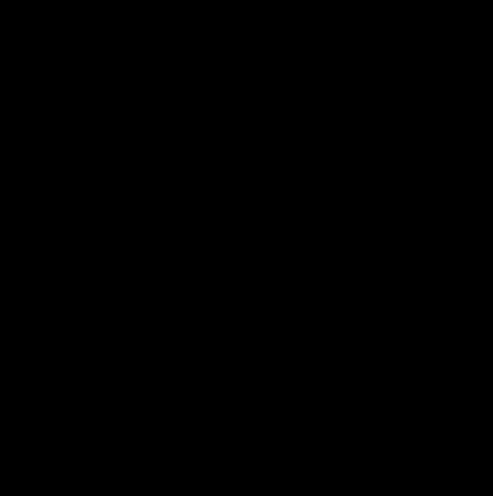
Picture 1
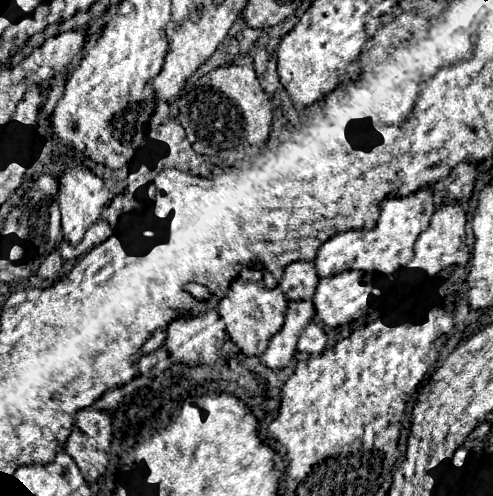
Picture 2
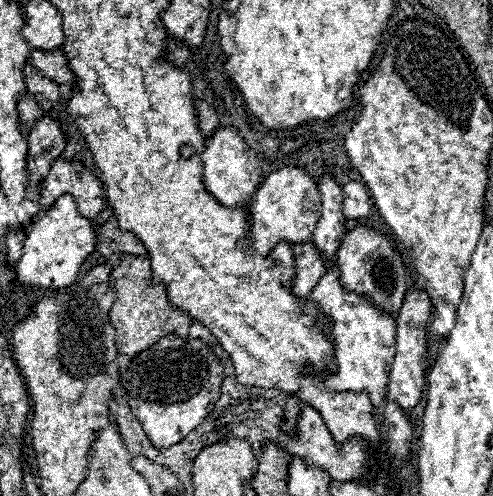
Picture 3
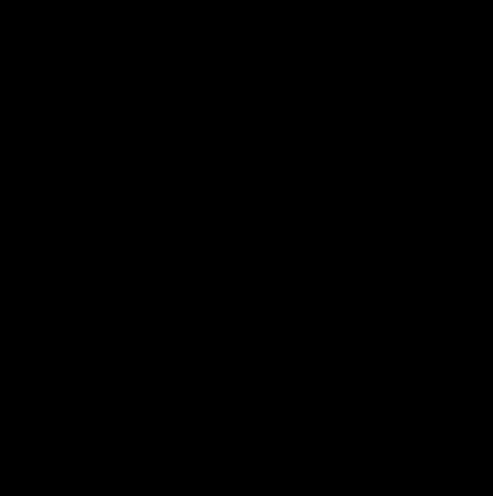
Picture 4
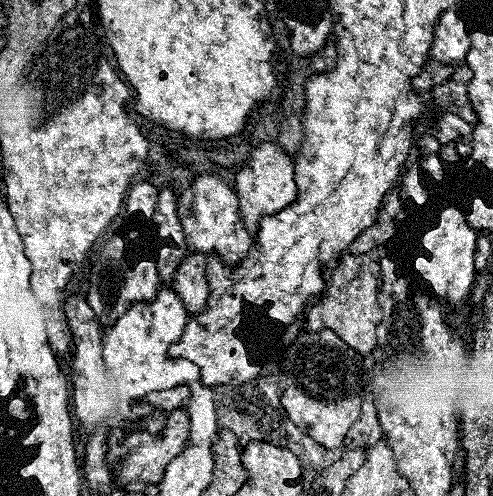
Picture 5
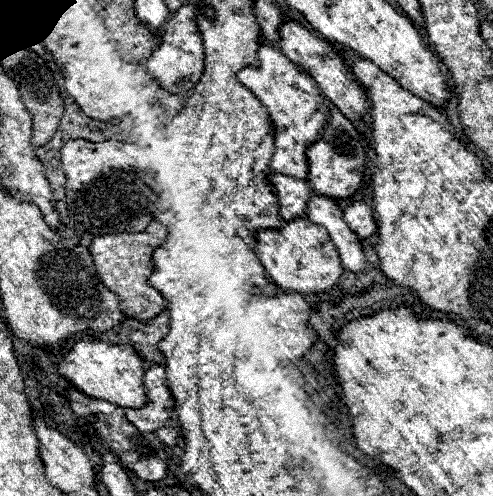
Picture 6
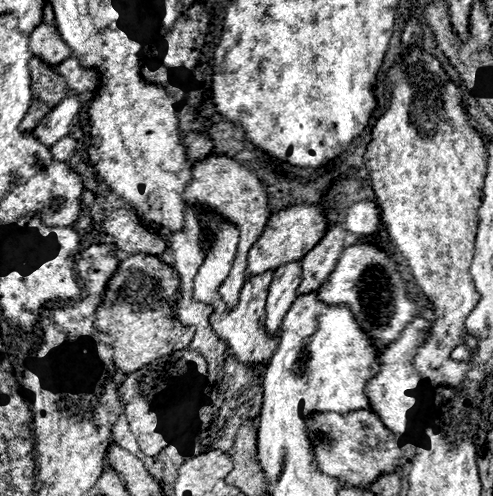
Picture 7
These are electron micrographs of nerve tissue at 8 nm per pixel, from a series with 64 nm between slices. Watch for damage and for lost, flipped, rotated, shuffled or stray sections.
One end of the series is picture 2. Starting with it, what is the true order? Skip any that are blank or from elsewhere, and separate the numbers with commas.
2, 6, 3, 5, 7

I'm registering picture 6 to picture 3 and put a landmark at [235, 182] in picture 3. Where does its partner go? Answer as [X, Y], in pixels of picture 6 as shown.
[272, 302]

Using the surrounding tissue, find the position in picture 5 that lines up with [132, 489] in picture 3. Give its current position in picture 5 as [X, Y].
[360, 486]

